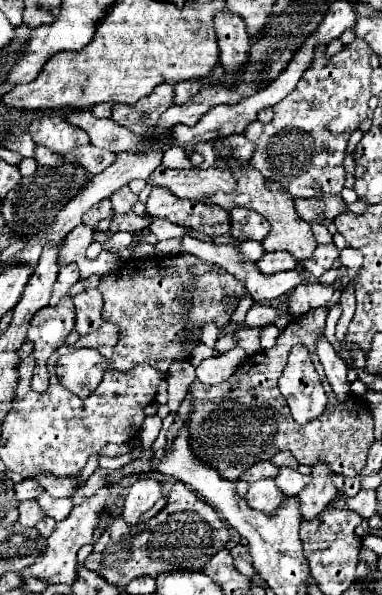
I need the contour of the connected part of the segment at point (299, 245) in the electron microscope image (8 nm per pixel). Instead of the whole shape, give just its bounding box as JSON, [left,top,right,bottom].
[203,138,317,262]

